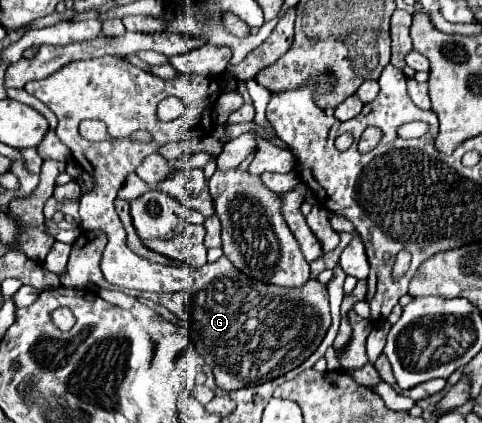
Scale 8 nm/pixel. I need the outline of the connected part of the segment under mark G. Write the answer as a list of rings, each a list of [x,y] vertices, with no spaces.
[[[221,256],[217,262],[206,263],[202,269],[179,261],[178,266],[187,266],[191,270],[191,286],[183,292],[159,294],[157,302],[169,308],[177,318],[189,322],[191,336],[195,336],[193,344],[213,370],[215,382],[221,390],[237,390],[269,382],[301,366],[317,350],[327,328],[331,326],[327,290],[317,280],[309,280],[301,288],[279,288],[245,276],[227,260],[227,256]]]

